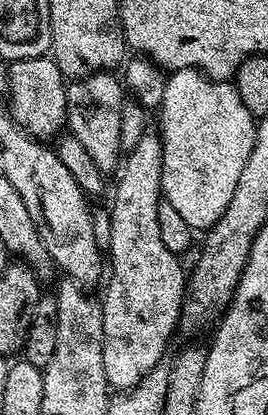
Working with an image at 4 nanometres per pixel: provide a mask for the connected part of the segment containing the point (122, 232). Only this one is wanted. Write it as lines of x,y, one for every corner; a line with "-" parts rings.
147,133
140,137
140,141
136,145
136,149
127,152
124,157
124,162
121,164
120,170
117,172
118,184
114,187
114,204
108,207
110,217
114,220
112,225
112,245
108,252
108,263
114,268
109,268
108,278
106,283
106,296
101,296
100,302
102,305
102,320
104,321
104,373
106,381
111,388
118,391
129,391
135,387
138,382
146,376
153,367
159,366
163,362
162,354
166,351
166,346
170,343
170,338
174,335
174,330
179,330
180,320
182,318
182,302
186,300
186,289
188,286
188,271
182,268
183,260
179,256
174,255
168,248
165,247
164,241
160,238
160,205
164,202
162,193
162,166
164,165
164,153
162,152
162,136
158,133

